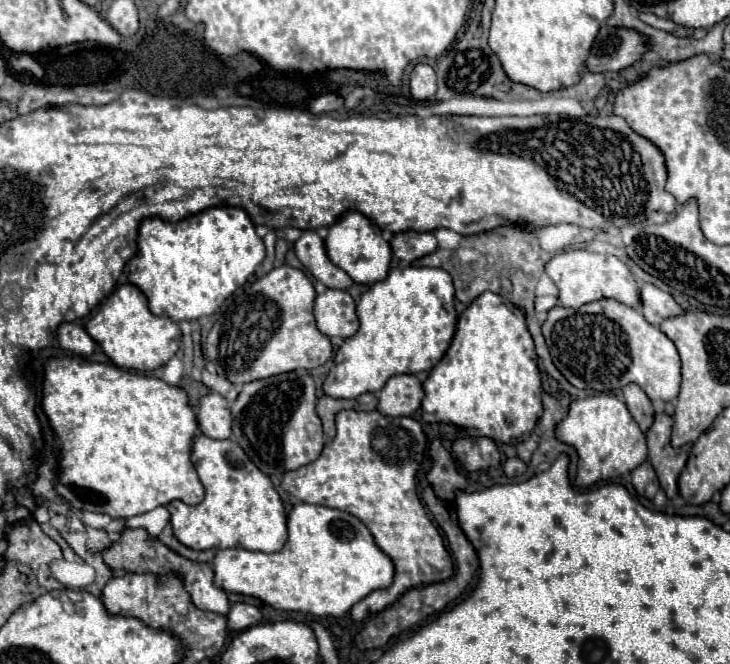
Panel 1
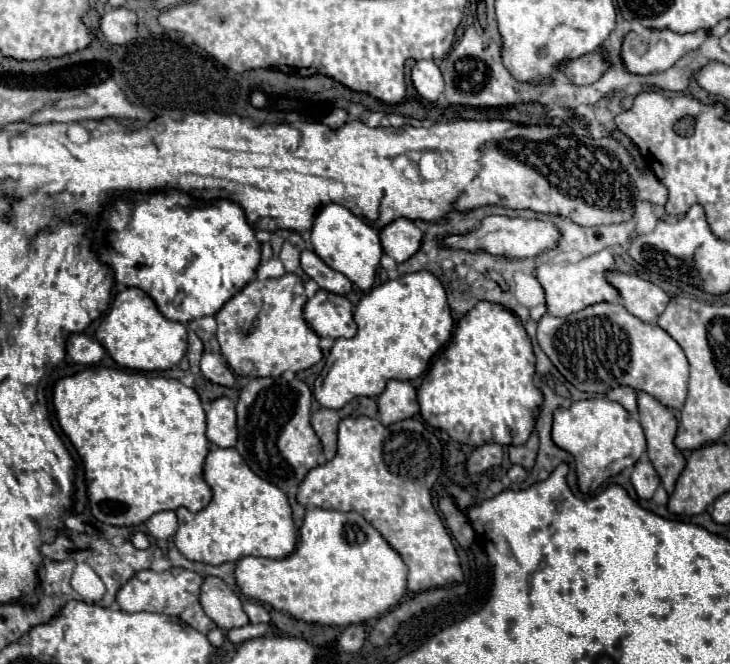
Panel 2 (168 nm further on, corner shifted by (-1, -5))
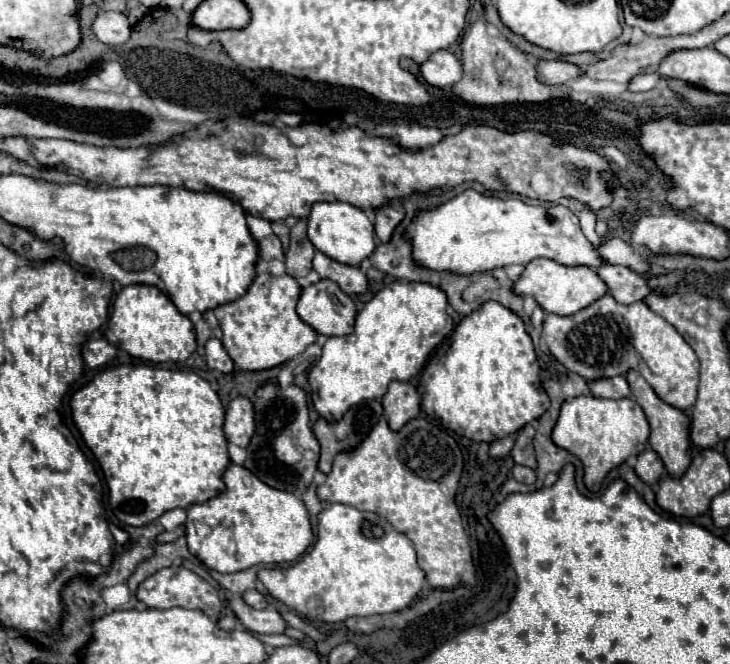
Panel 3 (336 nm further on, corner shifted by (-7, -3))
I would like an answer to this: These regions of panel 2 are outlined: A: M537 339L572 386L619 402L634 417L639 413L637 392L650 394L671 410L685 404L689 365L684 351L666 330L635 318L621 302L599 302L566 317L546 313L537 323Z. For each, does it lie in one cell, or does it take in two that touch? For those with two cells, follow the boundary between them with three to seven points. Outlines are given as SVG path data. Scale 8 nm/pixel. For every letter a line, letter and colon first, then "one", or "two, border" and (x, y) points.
A: two, border (637, 391), (627, 385), (620, 385), (609, 389), (603, 395)

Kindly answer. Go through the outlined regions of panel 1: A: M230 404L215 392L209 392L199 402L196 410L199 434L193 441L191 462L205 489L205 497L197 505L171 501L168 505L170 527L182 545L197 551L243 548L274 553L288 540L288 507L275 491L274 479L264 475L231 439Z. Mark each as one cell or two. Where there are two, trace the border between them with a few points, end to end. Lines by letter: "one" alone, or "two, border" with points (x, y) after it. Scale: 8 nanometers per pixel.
A: two, border (199, 433), (210, 438), (230, 439)

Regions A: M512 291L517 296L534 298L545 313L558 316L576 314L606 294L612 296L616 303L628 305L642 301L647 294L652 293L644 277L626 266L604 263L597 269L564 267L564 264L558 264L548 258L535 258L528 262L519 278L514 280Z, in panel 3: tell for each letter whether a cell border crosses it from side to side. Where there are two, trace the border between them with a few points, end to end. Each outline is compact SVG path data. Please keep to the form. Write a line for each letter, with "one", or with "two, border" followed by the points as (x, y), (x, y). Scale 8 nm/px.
A: two, border (595, 269), (595, 273), (607, 288), (607, 293)

